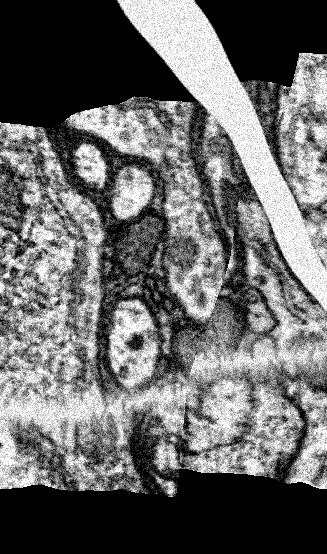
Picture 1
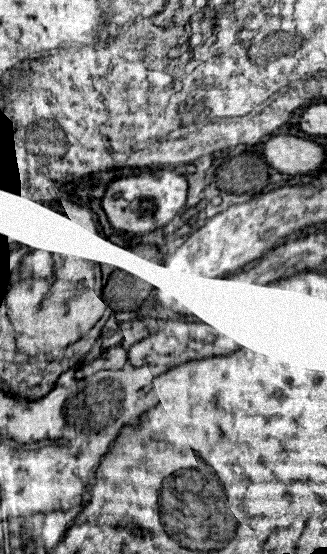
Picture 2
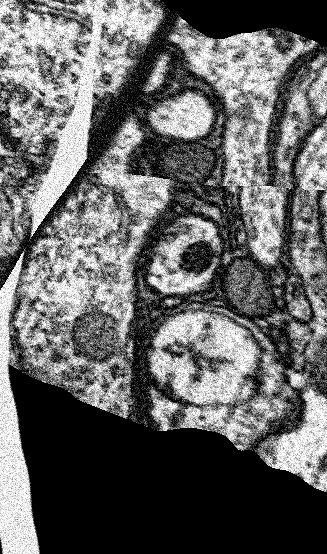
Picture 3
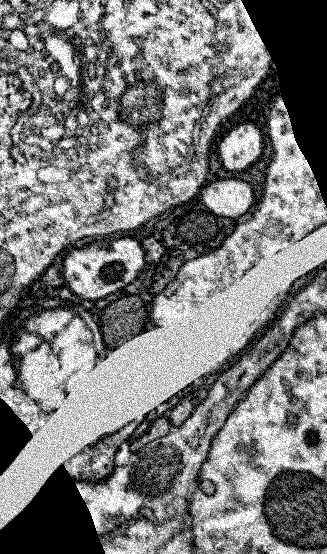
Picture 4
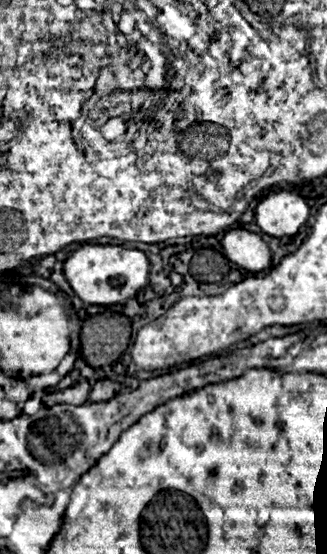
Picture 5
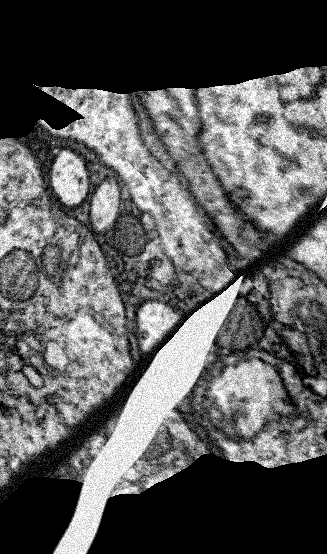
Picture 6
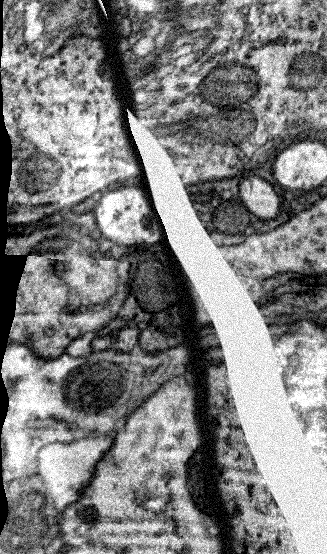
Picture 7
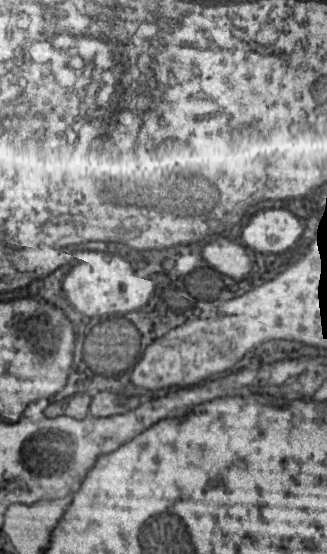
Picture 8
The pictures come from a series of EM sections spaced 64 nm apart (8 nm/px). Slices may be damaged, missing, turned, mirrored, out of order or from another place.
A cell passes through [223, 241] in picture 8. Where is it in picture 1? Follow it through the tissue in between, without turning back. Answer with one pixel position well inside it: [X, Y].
[131, 196]

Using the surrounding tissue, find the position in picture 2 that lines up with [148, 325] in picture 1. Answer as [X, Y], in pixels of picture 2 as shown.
[161, 220]

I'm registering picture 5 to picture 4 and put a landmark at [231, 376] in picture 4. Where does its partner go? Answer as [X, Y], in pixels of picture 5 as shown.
[166, 383]

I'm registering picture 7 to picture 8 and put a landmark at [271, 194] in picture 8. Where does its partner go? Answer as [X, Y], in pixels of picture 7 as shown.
[307, 123]

